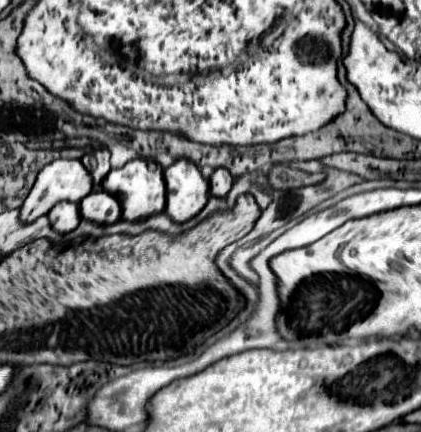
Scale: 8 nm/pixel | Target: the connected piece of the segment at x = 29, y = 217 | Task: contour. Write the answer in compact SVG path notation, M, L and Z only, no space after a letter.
M54 160L48 166L44 166L36 178L36 184L32 186L28 198L24 200L24 204L20 206L20 222L22 224L30 224L36 218L48 214L58 202L74 202L80 204L80 200L90 194L94 190L92 186L92 178L88 174L88 170L82 166L80 160Z

